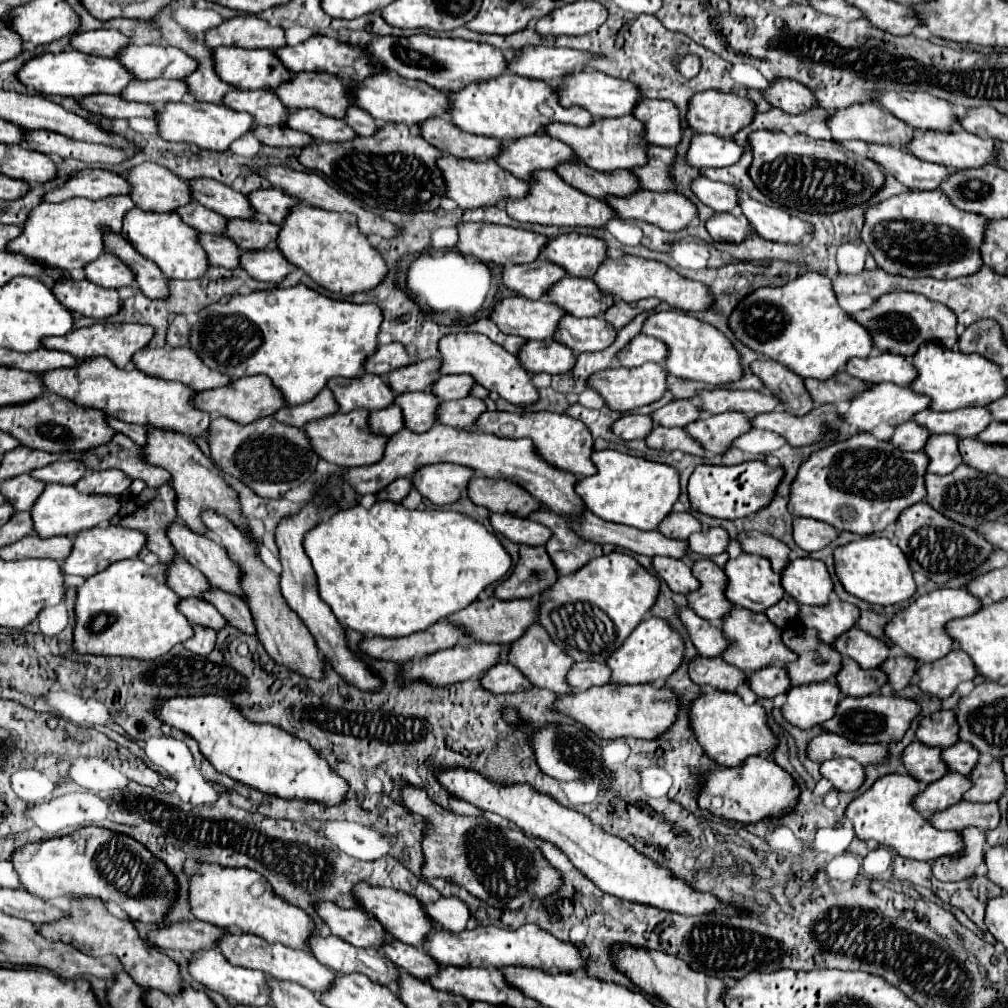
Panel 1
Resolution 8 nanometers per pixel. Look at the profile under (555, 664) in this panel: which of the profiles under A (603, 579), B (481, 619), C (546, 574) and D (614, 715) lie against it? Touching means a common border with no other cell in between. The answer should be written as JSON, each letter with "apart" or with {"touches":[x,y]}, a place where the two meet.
{"A":{"touches":[556,643]},"B":{"touches":[525,632]},"C":"apart","D":{"touches":[565,695]}}

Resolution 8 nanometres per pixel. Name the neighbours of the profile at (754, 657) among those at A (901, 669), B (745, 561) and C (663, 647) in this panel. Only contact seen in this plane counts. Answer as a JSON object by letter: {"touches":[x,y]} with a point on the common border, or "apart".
{"A":"apart","B":{"touches":[748,610]},"C":"apart"}

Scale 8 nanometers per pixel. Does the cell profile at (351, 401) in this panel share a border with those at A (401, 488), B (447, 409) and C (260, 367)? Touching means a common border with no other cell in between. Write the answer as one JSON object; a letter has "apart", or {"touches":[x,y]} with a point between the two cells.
{"A":"apart","B":"apart","C":{"touches":[344,377]}}

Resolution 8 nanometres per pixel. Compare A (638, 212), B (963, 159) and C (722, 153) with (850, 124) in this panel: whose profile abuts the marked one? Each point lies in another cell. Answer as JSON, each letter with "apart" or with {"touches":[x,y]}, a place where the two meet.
{"A":"apart","B":{"touches":[909,140]},"C":"apart"}

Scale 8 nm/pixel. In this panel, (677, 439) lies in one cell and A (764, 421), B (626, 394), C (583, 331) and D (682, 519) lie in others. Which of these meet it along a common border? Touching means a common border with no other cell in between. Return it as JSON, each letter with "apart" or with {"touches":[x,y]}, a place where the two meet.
{"A":"apart","B":"apart","C":"apart","D":"apart"}

